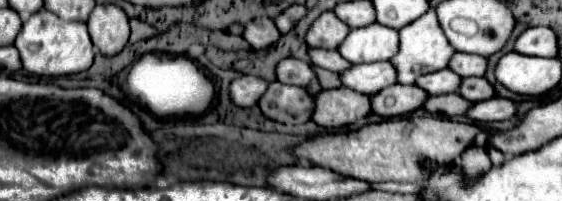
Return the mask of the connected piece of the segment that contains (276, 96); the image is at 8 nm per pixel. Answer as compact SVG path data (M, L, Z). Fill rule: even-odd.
M271 82L267 94L259 98L261 112L277 122L303 124L313 112L313 98L299 86Z

